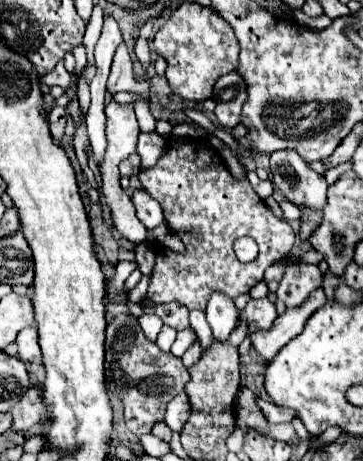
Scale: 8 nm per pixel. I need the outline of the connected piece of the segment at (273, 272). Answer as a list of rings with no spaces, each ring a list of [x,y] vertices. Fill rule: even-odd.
[[[291,254],[287,255],[287,260],[286,257],[283,258],[284,264],[276,263],[267,268],[267,270],[264,273],[264,280],[267,283],[270,292],[276,292],[278,289],[278,285],[282,279],[282,276],[284,274],[284,269],[288,265],[290,259],[293,259],[294,256]]]

